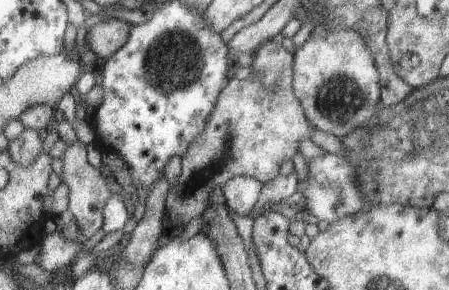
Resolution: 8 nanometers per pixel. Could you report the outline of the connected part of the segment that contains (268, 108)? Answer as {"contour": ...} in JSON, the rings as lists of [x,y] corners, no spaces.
{"contour":[[[268,40],[263,42],[253,56],[253,78],[251,80],[231,78],[220,92],[213,112],[208,116],[206,128],[192,143],[187,155],[181,159],[182,173],[178,180],[171,184],[165,201],[167,231],[173,227],[186,227],[192,219],[201,217],[208,209],[213,189],[221,187],[233,177],[253,177],[262,185],[274,180],[280,175],[278,170],[282,161],[293,157],[299,151],[300,141],[311,139],[311,122],[294,88],[294,54],[288,52],[282,44]]]}

